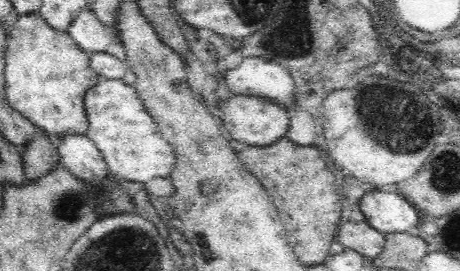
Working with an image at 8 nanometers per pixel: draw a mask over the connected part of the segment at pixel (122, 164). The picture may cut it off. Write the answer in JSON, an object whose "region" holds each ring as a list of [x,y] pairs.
{"region":[[[102,51],[93,53],[90,58],[90,66],[95,70],[100,81],[97,86],[87,91],[85,98],[86,112],[89,118],[89,134],[87,136],[101,151],[107,166],[112,171],[112,177],[123,180],[124,183],[128,181],[149,183],[157,178],[169,178],[176,164],[174,148],[159,132],[157,123],[149,115],[135,86],[127,85],[121,80],[127,72],[127,66],[119,58]]]}

